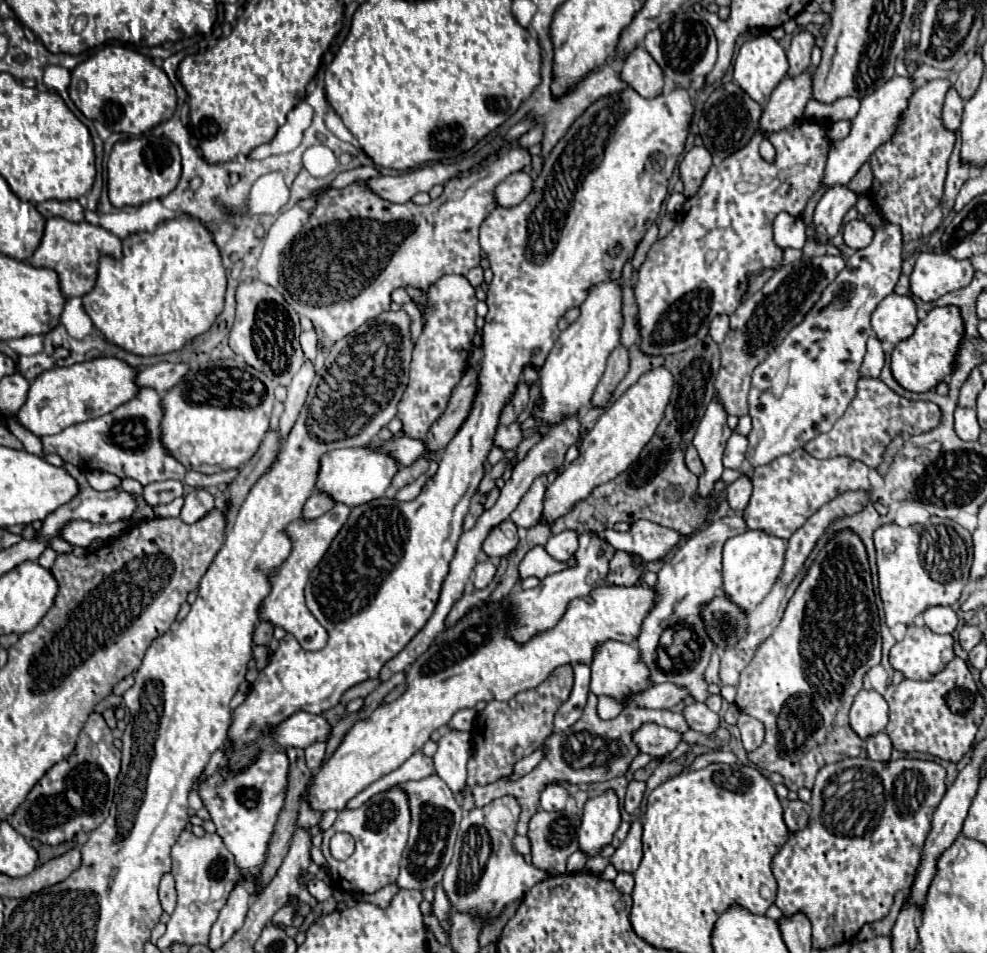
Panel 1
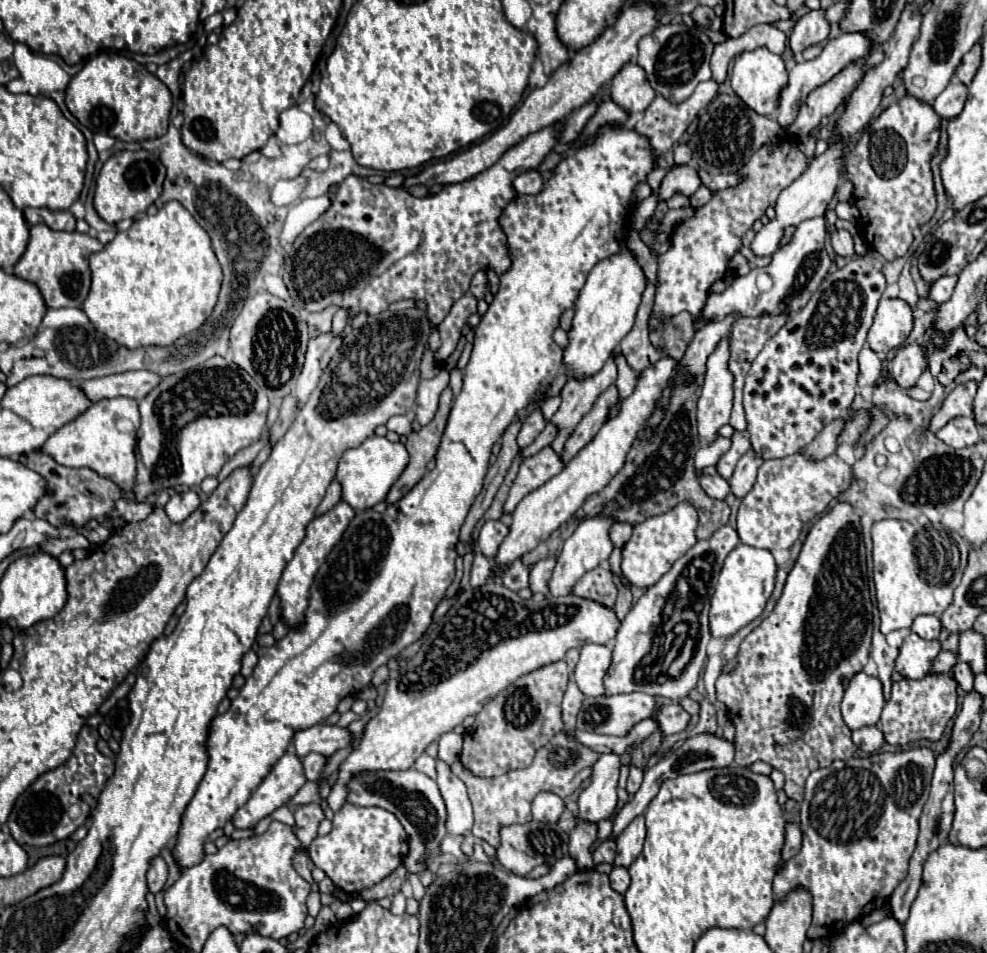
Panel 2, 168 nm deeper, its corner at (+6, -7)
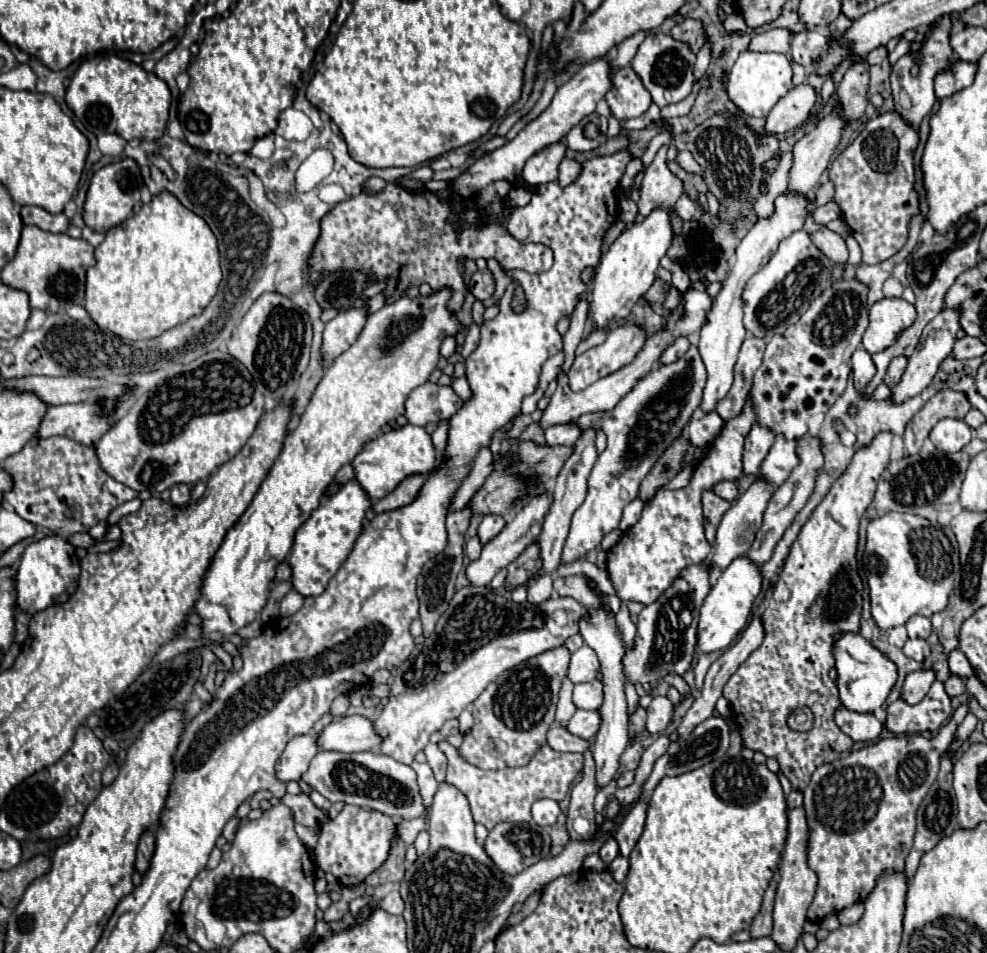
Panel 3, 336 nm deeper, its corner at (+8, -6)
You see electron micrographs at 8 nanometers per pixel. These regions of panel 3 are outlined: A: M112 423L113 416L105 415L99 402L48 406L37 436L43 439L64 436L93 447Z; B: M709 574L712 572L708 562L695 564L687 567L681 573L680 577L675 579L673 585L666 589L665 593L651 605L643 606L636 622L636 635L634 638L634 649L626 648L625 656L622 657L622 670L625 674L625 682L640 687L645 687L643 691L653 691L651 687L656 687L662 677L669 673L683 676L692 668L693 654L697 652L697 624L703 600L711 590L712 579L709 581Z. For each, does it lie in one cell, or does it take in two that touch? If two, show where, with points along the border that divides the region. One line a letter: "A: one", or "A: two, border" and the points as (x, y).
A: one
B: one

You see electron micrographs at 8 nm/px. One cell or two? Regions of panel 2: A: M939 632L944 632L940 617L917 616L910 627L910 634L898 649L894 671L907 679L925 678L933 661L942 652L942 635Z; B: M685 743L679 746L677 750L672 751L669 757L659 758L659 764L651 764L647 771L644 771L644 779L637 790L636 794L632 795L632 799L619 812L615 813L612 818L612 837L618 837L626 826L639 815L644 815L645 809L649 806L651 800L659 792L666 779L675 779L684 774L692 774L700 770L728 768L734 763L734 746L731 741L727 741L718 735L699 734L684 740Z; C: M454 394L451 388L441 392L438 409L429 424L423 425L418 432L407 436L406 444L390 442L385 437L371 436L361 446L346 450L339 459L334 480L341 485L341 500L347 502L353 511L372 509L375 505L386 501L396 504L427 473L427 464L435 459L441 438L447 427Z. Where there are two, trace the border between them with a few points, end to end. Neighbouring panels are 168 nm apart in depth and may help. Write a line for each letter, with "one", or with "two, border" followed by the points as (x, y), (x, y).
A: two, border (910, 631), (913, 630), (925, 639), (940, 639)
B: one
C: two, border (404, 444), (408, 461), (402, 472), (388, 489), (385, 500)

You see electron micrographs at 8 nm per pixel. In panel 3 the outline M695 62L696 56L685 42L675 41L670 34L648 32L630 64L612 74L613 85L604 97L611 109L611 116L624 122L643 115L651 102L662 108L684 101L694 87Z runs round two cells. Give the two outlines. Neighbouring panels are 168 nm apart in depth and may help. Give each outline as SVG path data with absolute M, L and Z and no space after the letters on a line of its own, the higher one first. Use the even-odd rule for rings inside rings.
M656 31L646 34L645 40L642 41L629 65L637 73L645 89L649 91L652 103L662 108L665 105L684 101L691 94L694 87L695 62L696 56L685 42L675 41L670 34Z
M624 66L612 74L613 85L605 94L612 117L620 122L640 117L651 106L652 97L632 66Z

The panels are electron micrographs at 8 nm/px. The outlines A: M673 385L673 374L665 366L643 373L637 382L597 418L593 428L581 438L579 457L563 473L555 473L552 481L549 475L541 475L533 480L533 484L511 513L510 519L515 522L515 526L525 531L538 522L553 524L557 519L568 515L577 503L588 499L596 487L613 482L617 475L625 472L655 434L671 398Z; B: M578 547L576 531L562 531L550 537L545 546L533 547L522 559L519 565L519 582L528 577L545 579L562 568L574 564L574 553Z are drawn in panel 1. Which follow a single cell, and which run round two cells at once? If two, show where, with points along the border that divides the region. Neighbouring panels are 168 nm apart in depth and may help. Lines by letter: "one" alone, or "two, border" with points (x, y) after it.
A: two, border (551, 481), (545, 487), (542, 496), (540, 521)
B: two, border (544, 546), (558, 561), (565, 562), (572, 558)

